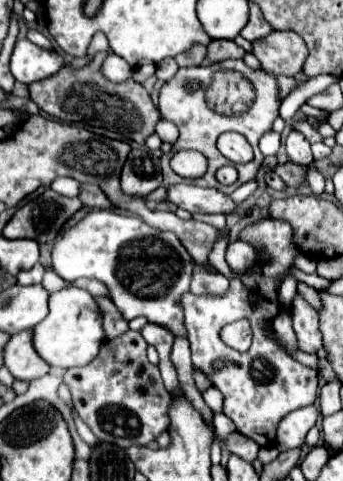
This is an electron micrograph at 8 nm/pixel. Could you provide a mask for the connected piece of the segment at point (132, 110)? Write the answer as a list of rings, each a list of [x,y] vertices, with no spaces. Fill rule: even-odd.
[[[97,53],[93,63],[87,67],[81,67],[75,71],[69,67],[61,67],[55,77],[29,85],[31,99],[39,105],[39,109],[43,109],[45,113],[61,121],[67,121],[67,123],[83,121],[93,127],[111,129],[143,145],[145,139],[155,131],[155,123],[161,119],[159,109],[151,101],[145,87],[135,79],[127,79],[123,83],[107,81],[99,71],[101,63],[103,63],[103,57]]]

